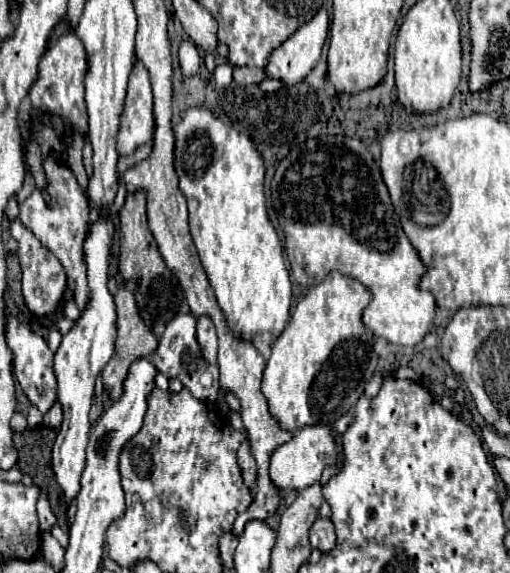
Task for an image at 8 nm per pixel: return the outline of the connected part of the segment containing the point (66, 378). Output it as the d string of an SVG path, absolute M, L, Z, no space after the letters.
M99 219L89 237L85 239L85 261L87 261L87 279L91 287L91 299L87 309L81 313L81 317L75 321L75 329L71 329L67 335L63 335L63 341L55 353L53 371L57 377L57 401L63 409L63 423L57 433L55 445L53 445L53 471L55 479L65 495L65 503L69 505L73 499L77 499L81 491L81 475L85 471L85 449L89 443L89 409L93 399L93 385L99 375L99 371L107 365L107 361L113 355L113 341L115 341L115 303L111 293L107 291L107 259L109 259L109 247L113 239L113 223L109 219Z

